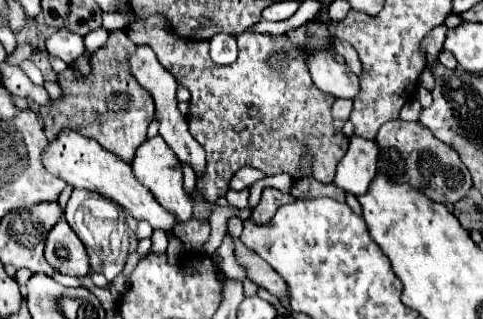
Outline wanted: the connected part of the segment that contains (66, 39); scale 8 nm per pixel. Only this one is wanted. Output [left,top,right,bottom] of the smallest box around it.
[45,30,85,66]

